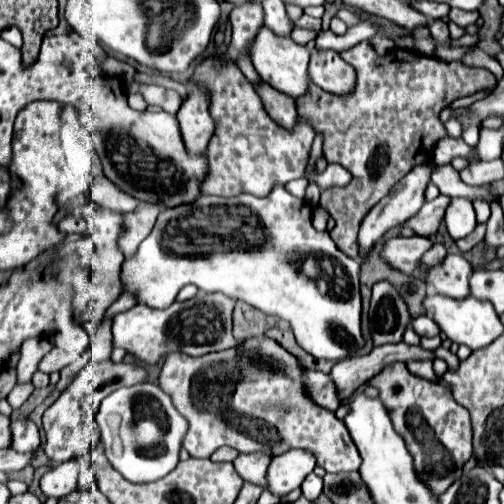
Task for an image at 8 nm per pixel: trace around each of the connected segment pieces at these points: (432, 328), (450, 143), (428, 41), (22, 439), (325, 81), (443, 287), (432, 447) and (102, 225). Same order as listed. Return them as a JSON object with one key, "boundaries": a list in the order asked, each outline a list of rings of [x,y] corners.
{"boundaries":[[[[419,316],[419,318],[415,318],[413,320],[413,328],[415,328],[415,332],[419,334],[419,336],[439,336],[439,328],[437,328],[437,324],[429,318],[429,316]]],[[[447,138],[447,140],[439,140],[437,146],[433,148],[433,160],[443,166],[443,164],[451,164],[451,160],[457,157],[471,158],[475,154],[475,148],[463,144],[463,140],[455,140],[455,138]]],[[[417,28],[415,32],[411,32],[411,38],[413,38],[413,42],[415,42],[415,50],[417,50],[417,52],[421,52],[421,54],[425,54],[425,56],[433,56],[433,54],[435,54],[437,44],[435,44],[429,28]]],[[[29,418],[11,422],[11,432],[13,432],[11,448],[15,448],[17,452],[31,452],[41,446],[39,428]]],[[[313,48],[309,80],[331,94],[345,94],[355,86],[355,70],[345,60],[341,60],[339,52],[317,52],[317,48]]],[[[447,254],[441,262],[441,268],[433,268],[429,276],[421,276],[421,268],[417,268],[417,278],[431,286],[437,294],[449,298],[465,298],[469,296],[469,276],[473,274],[471,264],[461,254]]],[[[405,362],[385,366],[377,376],[365,382],[379,390],[379,400],[385,404],[393,428],[405,440],[407,450],[413,454],[415,470],[421,480],[435,492],[443,494],[463,470],[463,464],[471,458],[473,452],[473,428],[469,410],[457,404],[439,382],[429,382],[419,376],[413,376]]],[[[101,210],[97,216],[89,218],[89,226],[87,230],[83,232],[83,236],[91,236],[93,234],[93,240],[95,240],[95,258],[93,258],[93,296],[91,296],[91,302],[89,302],[89,320],[99,326],[103,316],[105,316],[105,310],[121,296],[121,260],[123,260],[123,254],[121,250],[117,248],[117,236],[121,236],[121,216],[117,212],[111,212],[111,210]]]]}

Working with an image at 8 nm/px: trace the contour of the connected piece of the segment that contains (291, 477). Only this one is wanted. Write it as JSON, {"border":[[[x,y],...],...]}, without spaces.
{"border":[[[289,450],[281,456],[273,456],[265,474],[267,486],[273,496],[283,498],[291,490],[299,488],[307,474],[311,474],[315,468],[315,458],[311,452],[305,450]]]}

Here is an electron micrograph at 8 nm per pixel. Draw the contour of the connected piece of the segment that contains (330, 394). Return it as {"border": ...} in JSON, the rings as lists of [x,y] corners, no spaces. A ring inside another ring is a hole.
{"border":[[[309,370],[305,376],[307,376],[305,380],[307,380],[307,386],[311,390],[313,400],[319,406],[335,412],[339,408],[341,400],[337,400],[337,388],[333,388],[333,382],[329,380],[329,374],[323,374],[319,370]]]}

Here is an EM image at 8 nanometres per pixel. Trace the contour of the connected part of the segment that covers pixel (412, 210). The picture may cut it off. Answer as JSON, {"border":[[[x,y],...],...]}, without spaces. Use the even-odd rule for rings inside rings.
{"border":[[[431,162],[431,164],[419,164],[417,168],[413,168],[405,178],[401,178],[401,180],[393,186],[393,190],[385,196],[385,200],[377,202],[377,206],[373,206],[373,208],[367,212],[365,220],[361,222],[361,230],[359,230],[361,258],[367,256],[367,252],[371,250],[371,246],[373,246],[375,242],[381,242],[381,240],[385,238],[385,232],[387,232],[389,228],[393,228],[393,226],[405,222],[407,218],[411,218],[411,216],[415,216],[415,214],[419,212],[419,208],[425,204],[425,188],[427,188],[427,184],[431,182],[431,174],[433,174],[435,168],[437,168],[437,164],[433,164],[433,162]]]}

